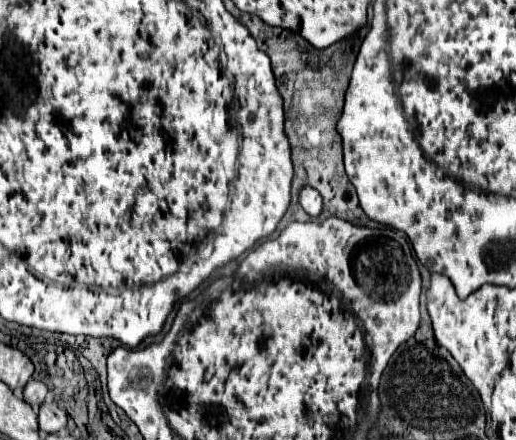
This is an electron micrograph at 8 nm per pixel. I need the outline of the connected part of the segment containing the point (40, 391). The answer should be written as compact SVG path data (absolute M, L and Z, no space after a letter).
M30 379L28 385L24 387L24 401L30 405L40 405L46 399L46 393L48 393L48 387L42 381Z

